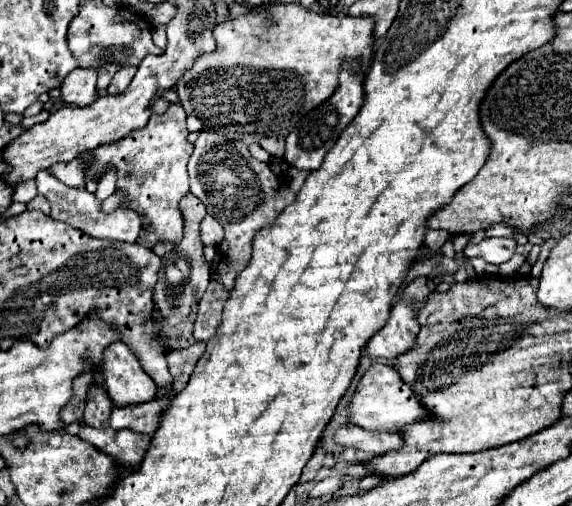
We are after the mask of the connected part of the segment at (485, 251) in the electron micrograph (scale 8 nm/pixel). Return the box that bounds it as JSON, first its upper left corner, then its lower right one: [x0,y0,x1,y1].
[462,238,516,264]

